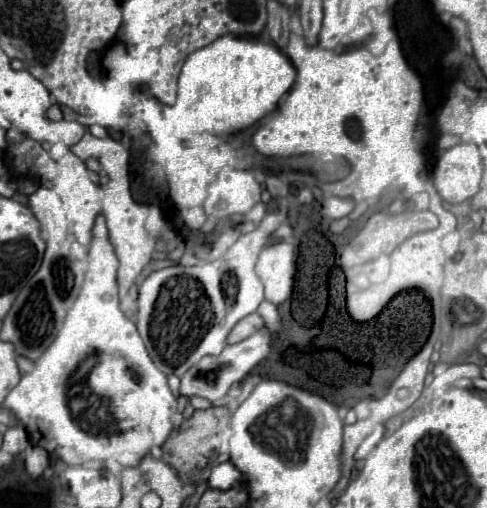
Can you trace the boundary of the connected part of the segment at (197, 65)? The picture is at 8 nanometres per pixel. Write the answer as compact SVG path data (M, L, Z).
M222 36L186 58L174 104L176 128L188 136L246 130L278 108L278 100L290 90L294 80L292 62L270 40Z

